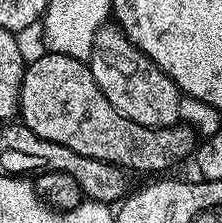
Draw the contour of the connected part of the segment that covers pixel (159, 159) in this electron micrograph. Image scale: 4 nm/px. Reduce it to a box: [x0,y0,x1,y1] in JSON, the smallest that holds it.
[18,51,196,174]

